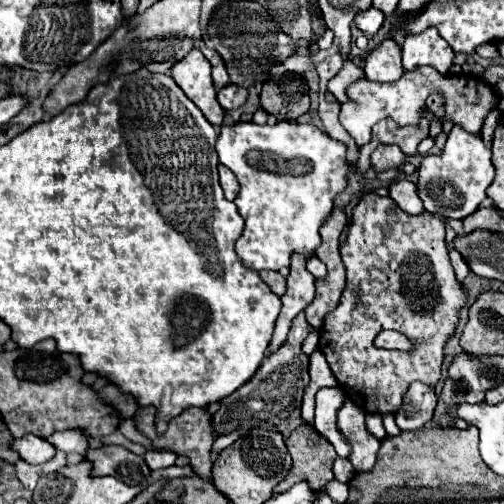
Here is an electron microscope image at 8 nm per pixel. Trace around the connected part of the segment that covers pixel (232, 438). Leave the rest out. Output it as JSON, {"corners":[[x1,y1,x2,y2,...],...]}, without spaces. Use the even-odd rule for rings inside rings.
{"corners":[[235,431,226,436,219,436,214,441,212,452,217,454,220,453,224,448,232,445,239,437,240,434]]}

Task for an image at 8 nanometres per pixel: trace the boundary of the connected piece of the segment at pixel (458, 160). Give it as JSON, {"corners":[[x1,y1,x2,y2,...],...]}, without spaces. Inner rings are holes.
{"corners":[[454,126,448,134,446,146,436,156,424,156,418,168,418,196,424,202,424,210,442,218,466,218,486,198,486,188,494,178,494,166,490,162,490,150,484,146,482,134,470,134,464,128]]}

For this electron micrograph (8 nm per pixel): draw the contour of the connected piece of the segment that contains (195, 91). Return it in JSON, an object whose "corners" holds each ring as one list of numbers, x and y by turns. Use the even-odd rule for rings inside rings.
{"corners":[[194,48,186,58,182,58,172,68,172,78,184,90,184,94,202,110,204,118,212,126,220,126,224,110,216,100,216,88,210,76,210,62]]}

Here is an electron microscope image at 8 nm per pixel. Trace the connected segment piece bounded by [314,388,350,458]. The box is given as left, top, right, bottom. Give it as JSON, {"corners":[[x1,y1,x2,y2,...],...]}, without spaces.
{"corners":[[322,388,315,395,315,429,328,438,328,442,334,446,336,454,342,458,348,458,350,444,344,440,336,426,336,414,346,402,346,396,340,388]]}

